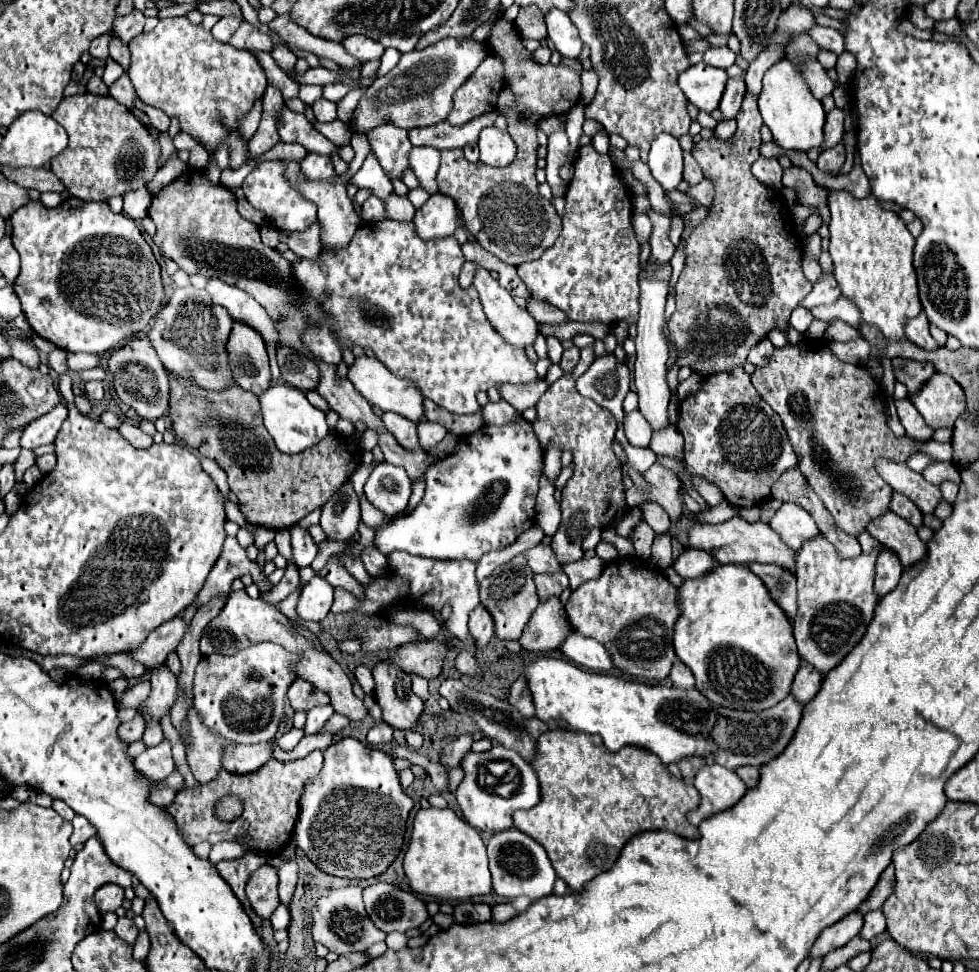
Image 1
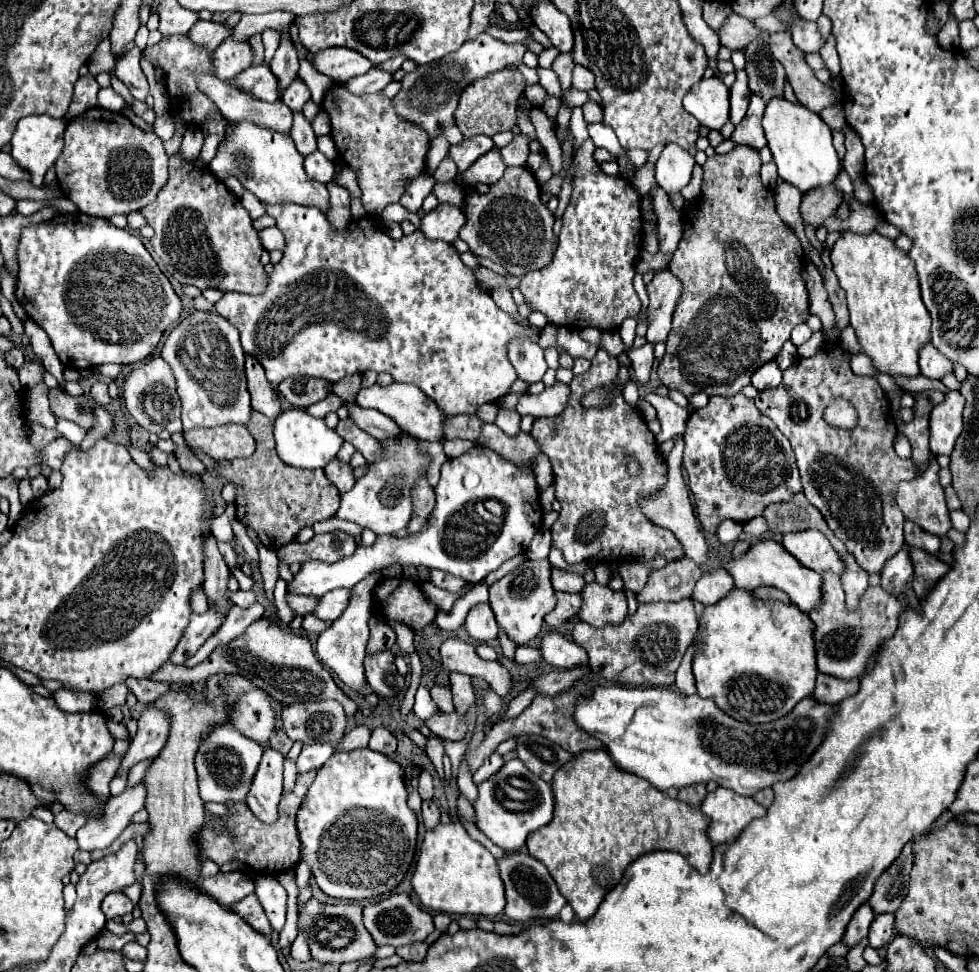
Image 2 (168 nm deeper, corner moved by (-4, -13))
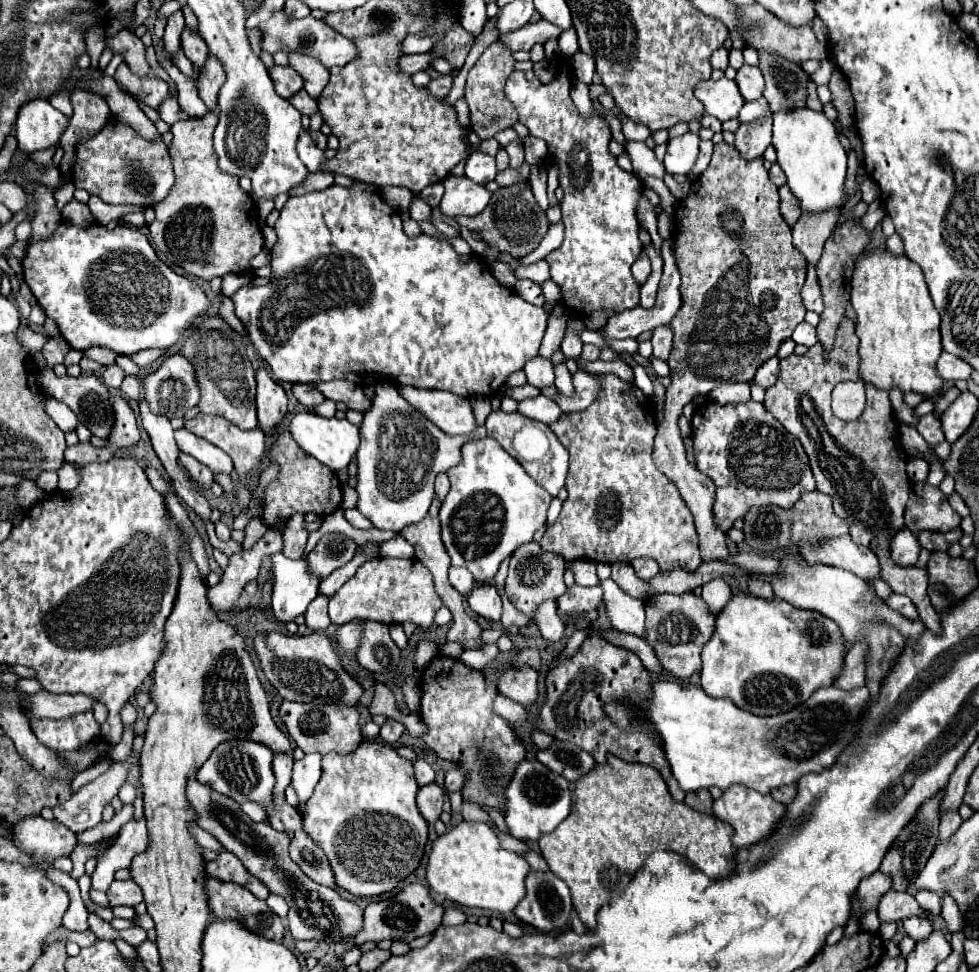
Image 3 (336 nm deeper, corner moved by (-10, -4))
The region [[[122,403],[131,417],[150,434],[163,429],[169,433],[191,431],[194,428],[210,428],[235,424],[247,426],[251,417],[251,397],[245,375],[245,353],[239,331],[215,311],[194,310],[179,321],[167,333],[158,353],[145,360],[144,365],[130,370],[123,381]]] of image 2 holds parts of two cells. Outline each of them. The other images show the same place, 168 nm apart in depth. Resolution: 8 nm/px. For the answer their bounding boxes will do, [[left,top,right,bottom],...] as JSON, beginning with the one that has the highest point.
[[157,310,253,432],[122,354,183,434]]

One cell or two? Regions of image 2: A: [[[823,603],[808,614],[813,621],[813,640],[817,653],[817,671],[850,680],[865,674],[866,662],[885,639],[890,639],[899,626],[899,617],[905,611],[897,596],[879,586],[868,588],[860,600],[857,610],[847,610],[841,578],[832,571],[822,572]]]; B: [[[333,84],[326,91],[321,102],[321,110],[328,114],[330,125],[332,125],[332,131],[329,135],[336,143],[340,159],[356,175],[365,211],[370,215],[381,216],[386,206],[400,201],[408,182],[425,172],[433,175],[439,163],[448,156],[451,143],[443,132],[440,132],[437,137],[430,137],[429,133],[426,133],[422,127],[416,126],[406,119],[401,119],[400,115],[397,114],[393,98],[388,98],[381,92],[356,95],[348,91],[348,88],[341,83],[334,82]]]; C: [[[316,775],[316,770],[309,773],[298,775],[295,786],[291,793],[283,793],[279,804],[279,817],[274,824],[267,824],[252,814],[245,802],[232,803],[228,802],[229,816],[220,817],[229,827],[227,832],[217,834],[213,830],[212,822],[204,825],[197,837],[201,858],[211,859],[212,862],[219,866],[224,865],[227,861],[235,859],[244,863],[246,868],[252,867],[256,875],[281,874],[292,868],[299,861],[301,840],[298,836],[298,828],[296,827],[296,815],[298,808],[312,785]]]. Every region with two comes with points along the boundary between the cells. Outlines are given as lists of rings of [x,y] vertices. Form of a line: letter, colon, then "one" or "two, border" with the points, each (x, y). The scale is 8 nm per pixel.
A: one
B: two, border (433, 137), (426, 153), (426, 171)
C: one

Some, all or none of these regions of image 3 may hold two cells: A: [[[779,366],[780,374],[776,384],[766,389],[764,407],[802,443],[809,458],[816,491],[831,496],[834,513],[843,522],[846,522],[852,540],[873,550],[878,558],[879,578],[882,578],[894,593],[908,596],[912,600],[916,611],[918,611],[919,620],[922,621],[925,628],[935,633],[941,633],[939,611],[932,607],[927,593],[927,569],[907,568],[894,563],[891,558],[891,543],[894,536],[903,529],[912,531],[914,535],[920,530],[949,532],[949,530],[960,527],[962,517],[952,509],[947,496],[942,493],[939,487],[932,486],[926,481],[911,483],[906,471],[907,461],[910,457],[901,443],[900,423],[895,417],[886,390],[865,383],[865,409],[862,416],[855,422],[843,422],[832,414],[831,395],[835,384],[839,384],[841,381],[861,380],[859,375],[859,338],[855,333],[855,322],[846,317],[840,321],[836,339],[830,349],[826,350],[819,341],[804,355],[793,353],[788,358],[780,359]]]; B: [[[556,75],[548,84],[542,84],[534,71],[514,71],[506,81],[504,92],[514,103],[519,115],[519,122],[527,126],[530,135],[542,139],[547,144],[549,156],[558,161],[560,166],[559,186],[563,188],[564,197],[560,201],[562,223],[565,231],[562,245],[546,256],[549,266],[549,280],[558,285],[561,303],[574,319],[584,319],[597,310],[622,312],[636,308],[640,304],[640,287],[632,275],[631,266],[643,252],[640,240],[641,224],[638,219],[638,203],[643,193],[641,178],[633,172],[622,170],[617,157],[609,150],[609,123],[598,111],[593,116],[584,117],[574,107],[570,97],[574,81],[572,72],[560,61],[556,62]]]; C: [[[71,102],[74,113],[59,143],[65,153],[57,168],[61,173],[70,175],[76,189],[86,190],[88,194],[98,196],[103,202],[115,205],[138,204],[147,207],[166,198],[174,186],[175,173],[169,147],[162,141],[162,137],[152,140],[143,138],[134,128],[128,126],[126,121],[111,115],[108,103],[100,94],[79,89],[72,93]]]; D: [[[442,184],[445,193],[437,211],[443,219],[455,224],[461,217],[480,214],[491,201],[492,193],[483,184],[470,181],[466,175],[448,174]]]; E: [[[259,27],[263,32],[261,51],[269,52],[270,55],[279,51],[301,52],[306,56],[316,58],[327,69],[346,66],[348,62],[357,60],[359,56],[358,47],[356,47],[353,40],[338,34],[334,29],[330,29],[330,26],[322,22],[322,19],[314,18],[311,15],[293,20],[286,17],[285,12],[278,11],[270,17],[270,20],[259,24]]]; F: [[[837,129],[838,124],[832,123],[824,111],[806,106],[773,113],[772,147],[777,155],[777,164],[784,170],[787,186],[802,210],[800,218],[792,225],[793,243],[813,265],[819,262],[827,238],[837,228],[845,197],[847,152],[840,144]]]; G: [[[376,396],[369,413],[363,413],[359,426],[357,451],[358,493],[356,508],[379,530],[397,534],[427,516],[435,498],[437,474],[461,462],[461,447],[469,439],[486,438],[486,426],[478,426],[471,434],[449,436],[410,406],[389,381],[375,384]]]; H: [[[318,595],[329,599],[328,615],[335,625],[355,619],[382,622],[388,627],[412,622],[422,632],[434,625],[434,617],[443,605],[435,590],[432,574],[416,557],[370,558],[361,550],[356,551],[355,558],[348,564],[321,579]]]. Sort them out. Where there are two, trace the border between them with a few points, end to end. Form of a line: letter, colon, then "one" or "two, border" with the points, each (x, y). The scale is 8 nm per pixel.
A: two, border (912, 483), (903, 513), (905, 528)
B: one
C: two, border (111, 115), (97, 131), (91, 132), (75, 146), (70, 174)
D: one
E: one
F: two, border (840, 209), (832, 206), (819, 211), (809, 211), (806, 209), (802, 211)
G: one
H: two, border (369, 557), (349, 578), (329, 599)

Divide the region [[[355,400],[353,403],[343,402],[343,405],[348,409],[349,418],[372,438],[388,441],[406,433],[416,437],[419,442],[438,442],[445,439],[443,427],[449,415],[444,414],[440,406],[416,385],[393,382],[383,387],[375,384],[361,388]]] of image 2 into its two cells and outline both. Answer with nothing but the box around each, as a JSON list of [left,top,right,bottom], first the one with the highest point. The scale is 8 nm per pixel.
[[355,382,449,442],[343,402,402,441]]

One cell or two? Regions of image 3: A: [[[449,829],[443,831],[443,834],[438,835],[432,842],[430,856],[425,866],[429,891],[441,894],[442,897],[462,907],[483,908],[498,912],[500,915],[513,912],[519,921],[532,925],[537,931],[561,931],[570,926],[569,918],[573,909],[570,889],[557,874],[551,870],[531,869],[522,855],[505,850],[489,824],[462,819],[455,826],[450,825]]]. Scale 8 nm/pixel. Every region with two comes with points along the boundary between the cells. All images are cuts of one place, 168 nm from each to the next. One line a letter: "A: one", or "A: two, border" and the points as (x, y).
A: two, border (530, 868), (525, 875), (524, 892), (514, 906), (513, 911)

